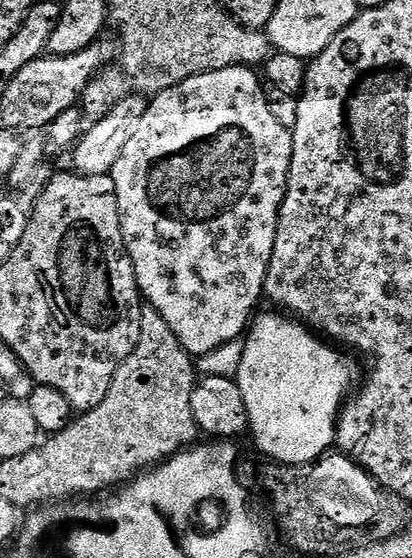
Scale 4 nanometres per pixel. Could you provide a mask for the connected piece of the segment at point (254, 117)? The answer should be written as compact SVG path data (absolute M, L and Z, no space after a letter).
M245 66L221 68L193 76L173 88L154 95L148 101L147 111L141 116L137 130L125 144L116 166L110 172L119 205L123 239L133 260L139 293L146 305L161 312L161 316L165 316L165 324L173 328L173 336L181 340L181 344L192 356L212 352L213 349L221 348L223 344L238 339L248 329L256 313L255 305L258 304L259 298L261 302L264 297L263 285L273 256L273 244L277 240L277 220L287 191L289 164L293 160L293 136L288 123L283 123L271 111L271 106L267 103L267 94L263 91L264 83L261 78L259 83L258 77L260 78L260 75L254 69Z

